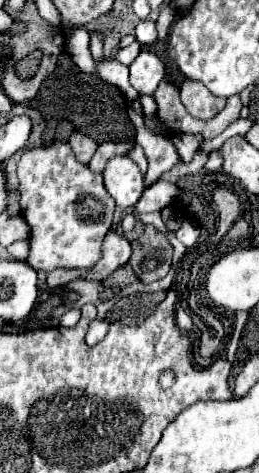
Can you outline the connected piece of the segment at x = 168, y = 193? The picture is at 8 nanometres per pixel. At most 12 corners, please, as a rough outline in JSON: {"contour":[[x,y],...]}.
{"contour":[[175,183],[145,187],[133,215],[161,211],[179,197]]}

